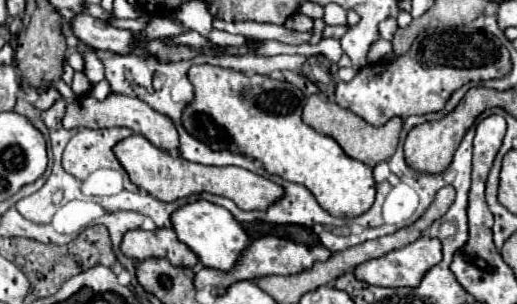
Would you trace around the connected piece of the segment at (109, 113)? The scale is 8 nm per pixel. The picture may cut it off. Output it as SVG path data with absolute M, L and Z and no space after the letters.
M109 94L103 102L95 100L93 96L75 98L73 102L67 104L63 126L65 128L115 128L115 126L125 126L125 128L131 128L135 134L145 136L149 142L153 142L161 150L175 152L179 148L179 134L177 134L177 128L169 116L155 112L149 104L145 104L139 98L121 96L121 94Z

